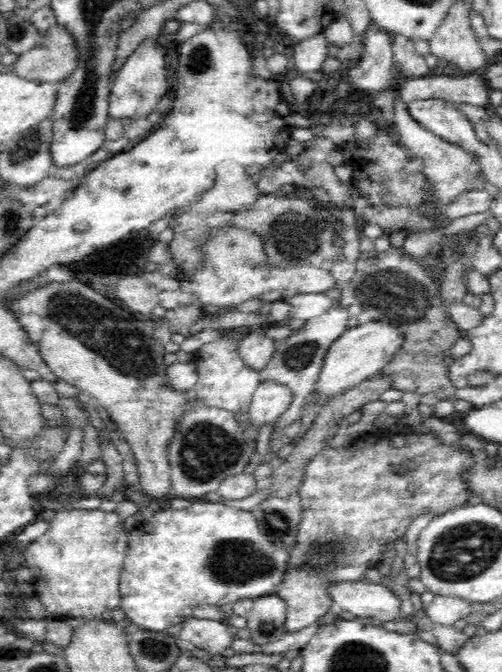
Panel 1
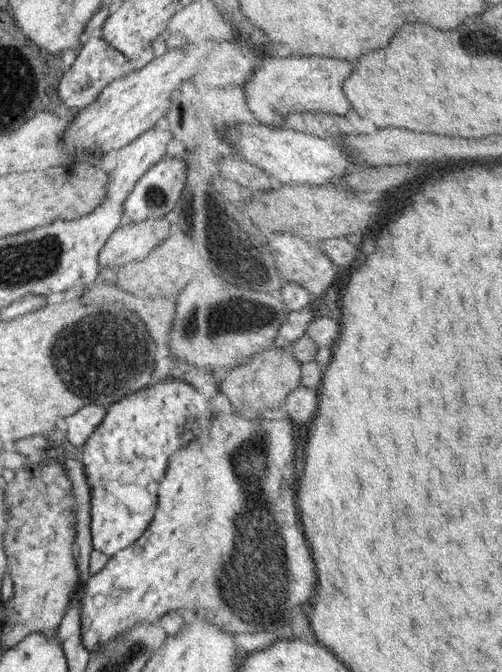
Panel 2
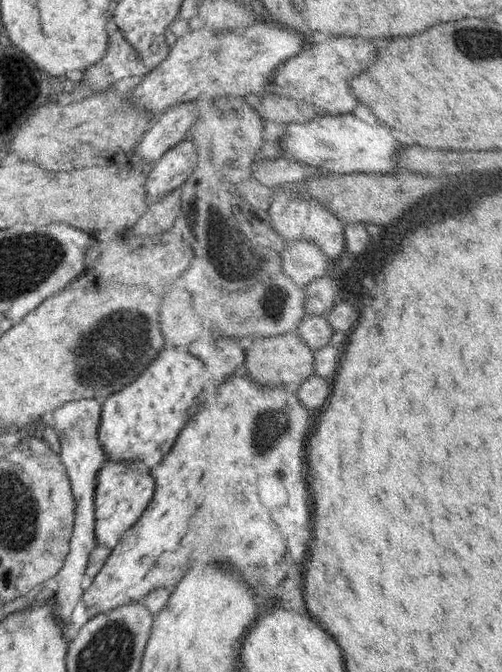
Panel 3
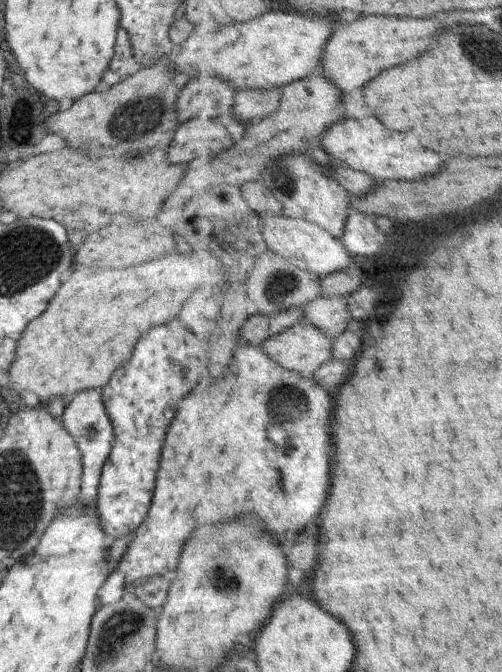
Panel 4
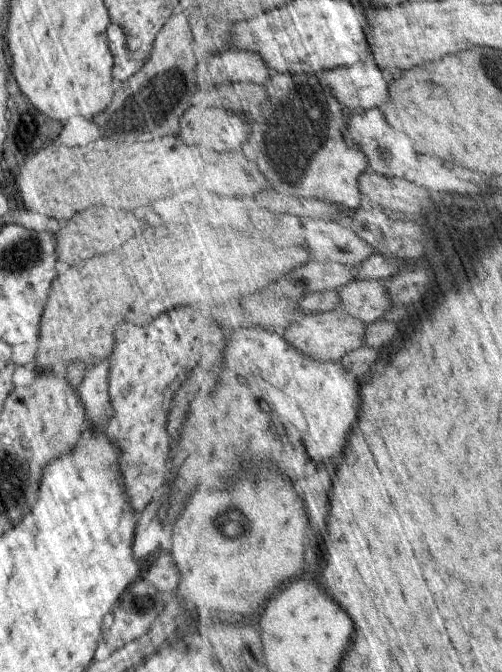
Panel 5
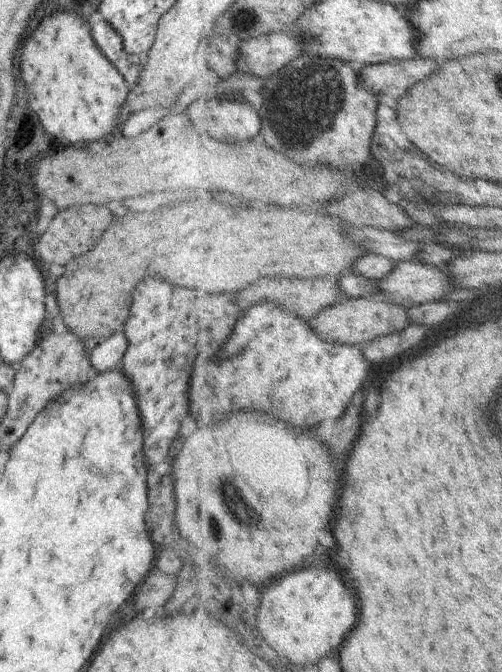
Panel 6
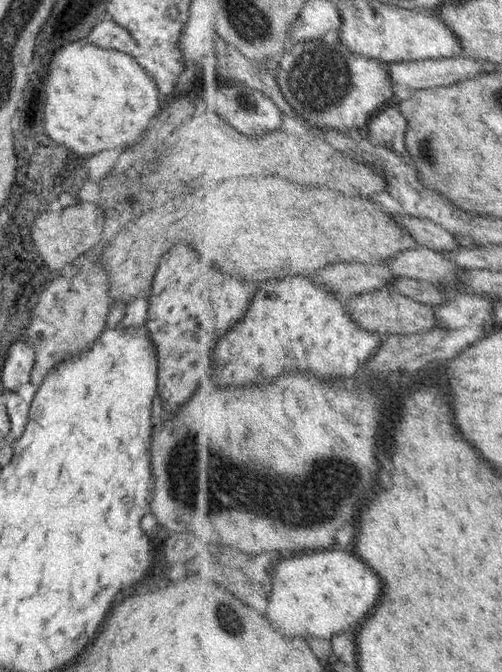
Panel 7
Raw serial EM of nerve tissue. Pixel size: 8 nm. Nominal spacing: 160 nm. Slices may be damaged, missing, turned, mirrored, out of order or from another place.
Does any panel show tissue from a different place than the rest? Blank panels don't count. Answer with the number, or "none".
1

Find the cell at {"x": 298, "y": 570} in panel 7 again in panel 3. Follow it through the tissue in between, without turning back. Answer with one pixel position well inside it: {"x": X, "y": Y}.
{"x": 299, "y": 671}

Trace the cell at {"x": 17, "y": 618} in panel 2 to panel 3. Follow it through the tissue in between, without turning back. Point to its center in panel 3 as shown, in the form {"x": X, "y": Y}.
{"x": 25, "y": 506}

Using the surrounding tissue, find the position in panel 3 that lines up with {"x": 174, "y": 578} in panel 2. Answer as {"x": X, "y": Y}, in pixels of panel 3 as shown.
{"x": 172, "y": 573}

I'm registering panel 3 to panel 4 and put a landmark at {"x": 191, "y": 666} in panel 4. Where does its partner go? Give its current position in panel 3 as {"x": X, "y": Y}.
{"x": 185, "y": 656}

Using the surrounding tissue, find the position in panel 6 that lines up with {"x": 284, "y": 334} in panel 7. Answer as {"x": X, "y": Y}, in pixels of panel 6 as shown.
{"x": 287, "y": 336}

